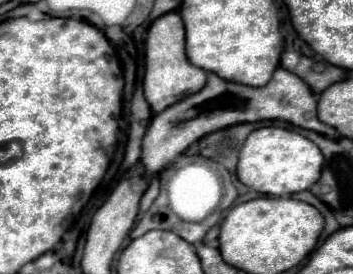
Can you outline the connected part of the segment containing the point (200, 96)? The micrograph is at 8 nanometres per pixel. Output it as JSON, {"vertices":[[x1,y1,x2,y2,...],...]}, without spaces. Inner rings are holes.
{"vertices":[[277,67,271,81,265,87,247,87,239,83,225,81,213,73,207,77,207,85,177,101,175,105,167,107,165,111,153,115,151,125,143,139,143,153,141,163,149,173,157,173,165,169,177,155,181,155,187,147,199,141,203,135,237,125,237,123,251,123,251,121,287,121,301,129,311,129,323,133,327,137,335,137,335,129,321,123,317,119,317,99,315,93,309,91,309,85,293,75,291,71]]}

